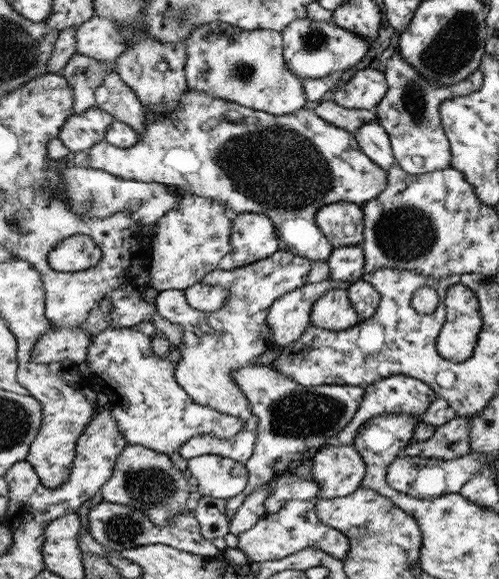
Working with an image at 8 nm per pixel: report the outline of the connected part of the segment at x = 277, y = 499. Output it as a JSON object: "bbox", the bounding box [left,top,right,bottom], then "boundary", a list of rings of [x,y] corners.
{"bbox":[265,473,319,514],"boundary":[[[286,473],[269,484],[271,484],[271,493],[265,501],[265,511],[269,514],[277,513],[283,507],[283,503],[291,498],[314,500],[319,495],[317,490],[319,484],[301,475]]]}

